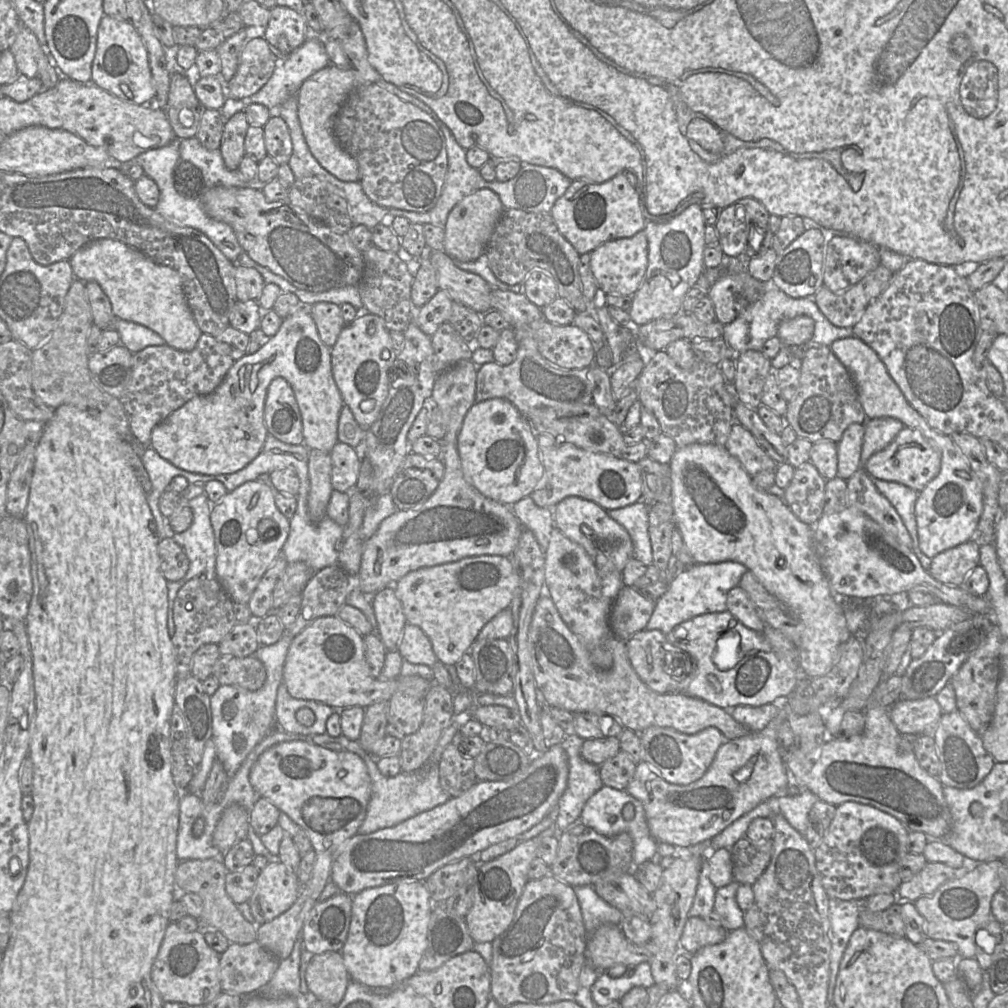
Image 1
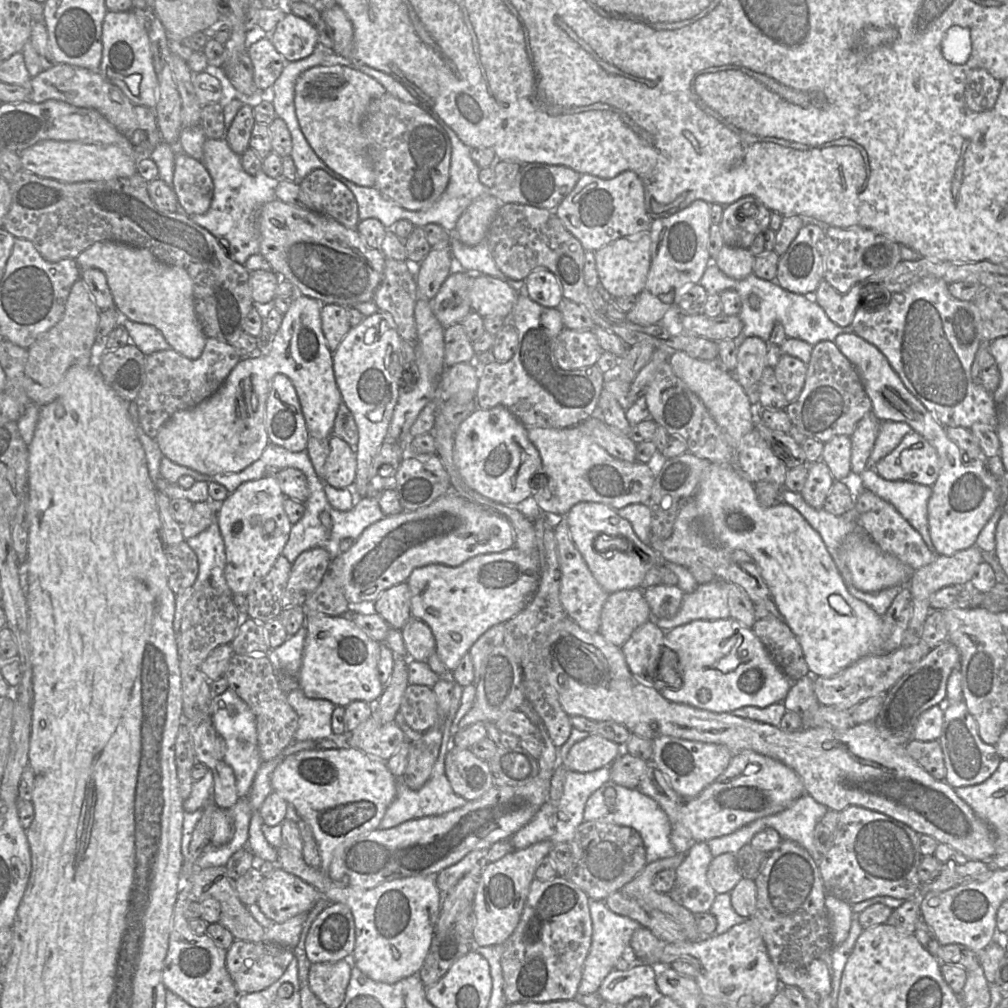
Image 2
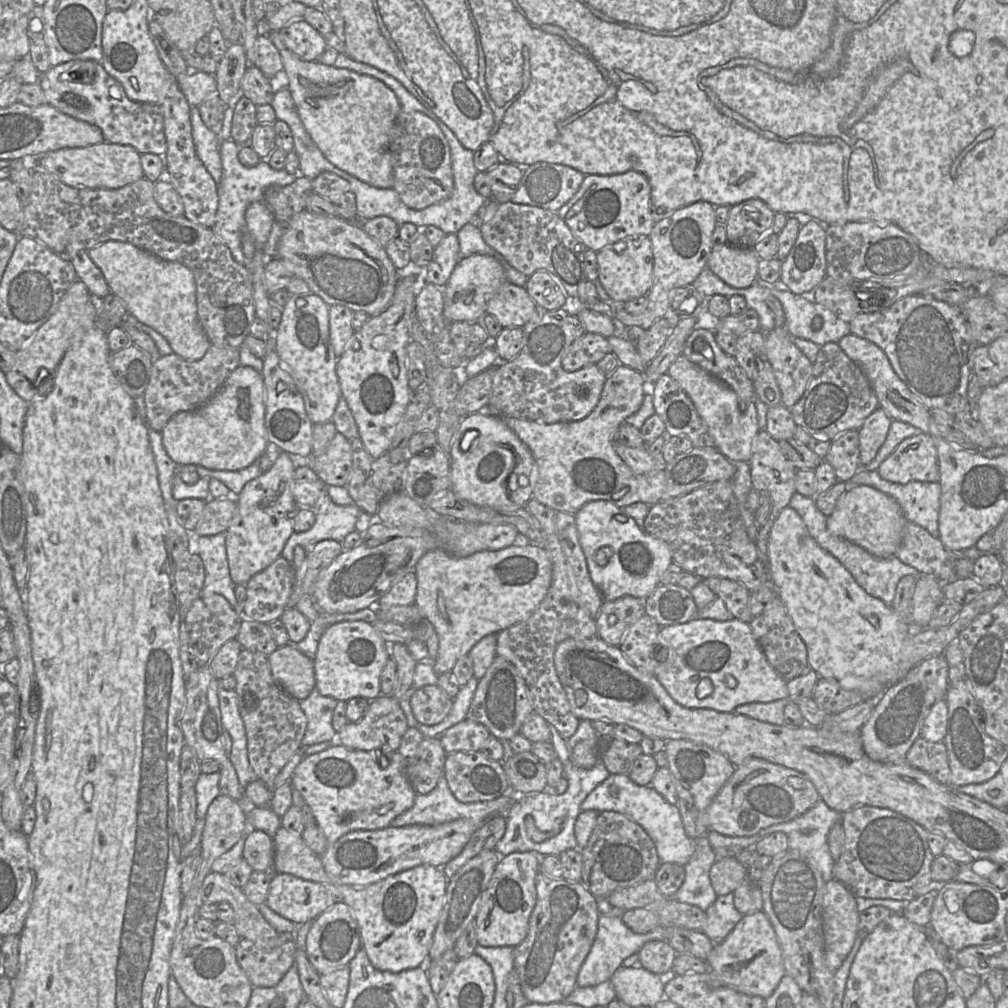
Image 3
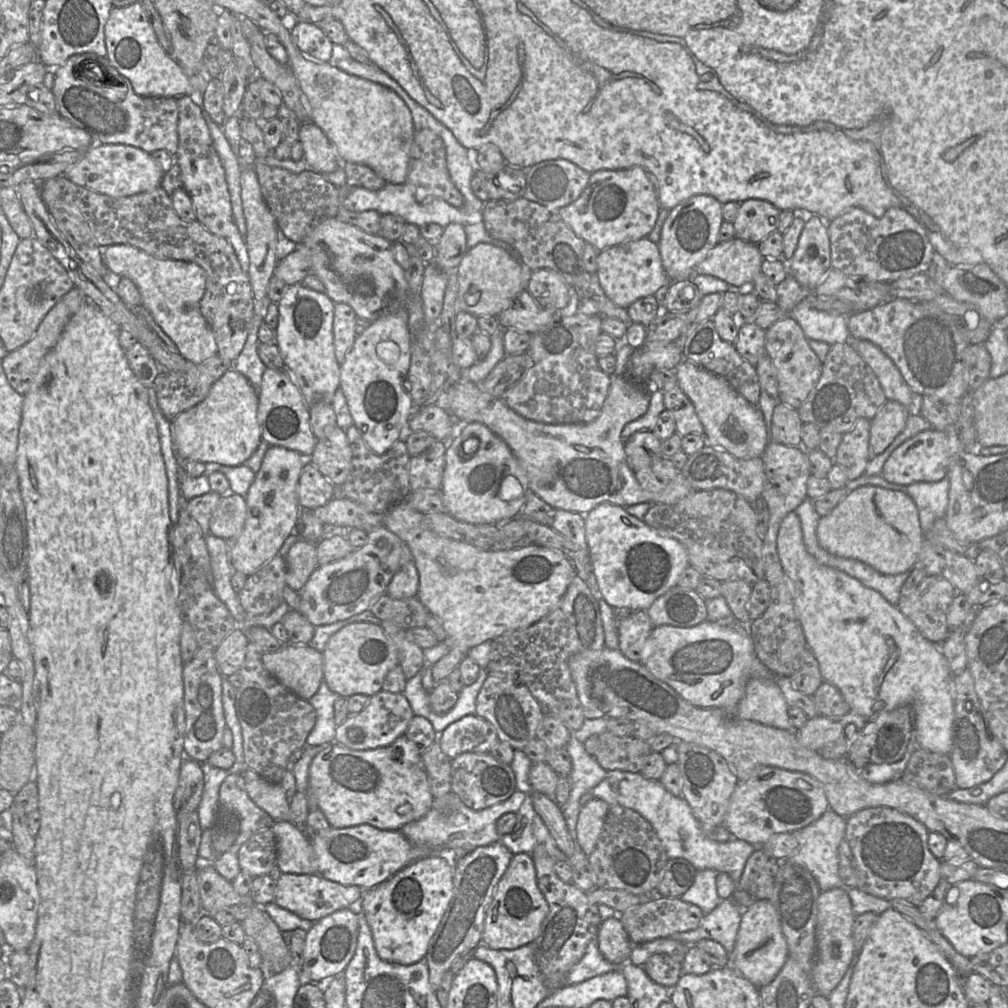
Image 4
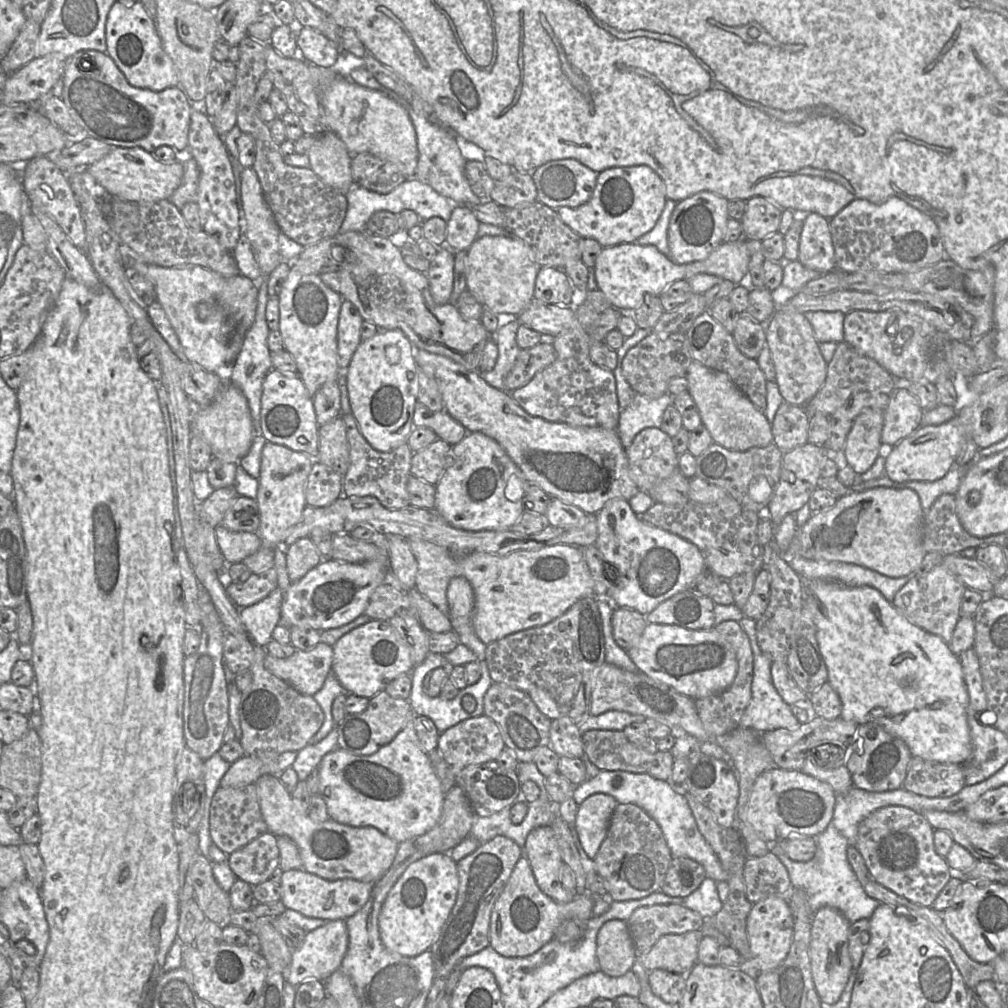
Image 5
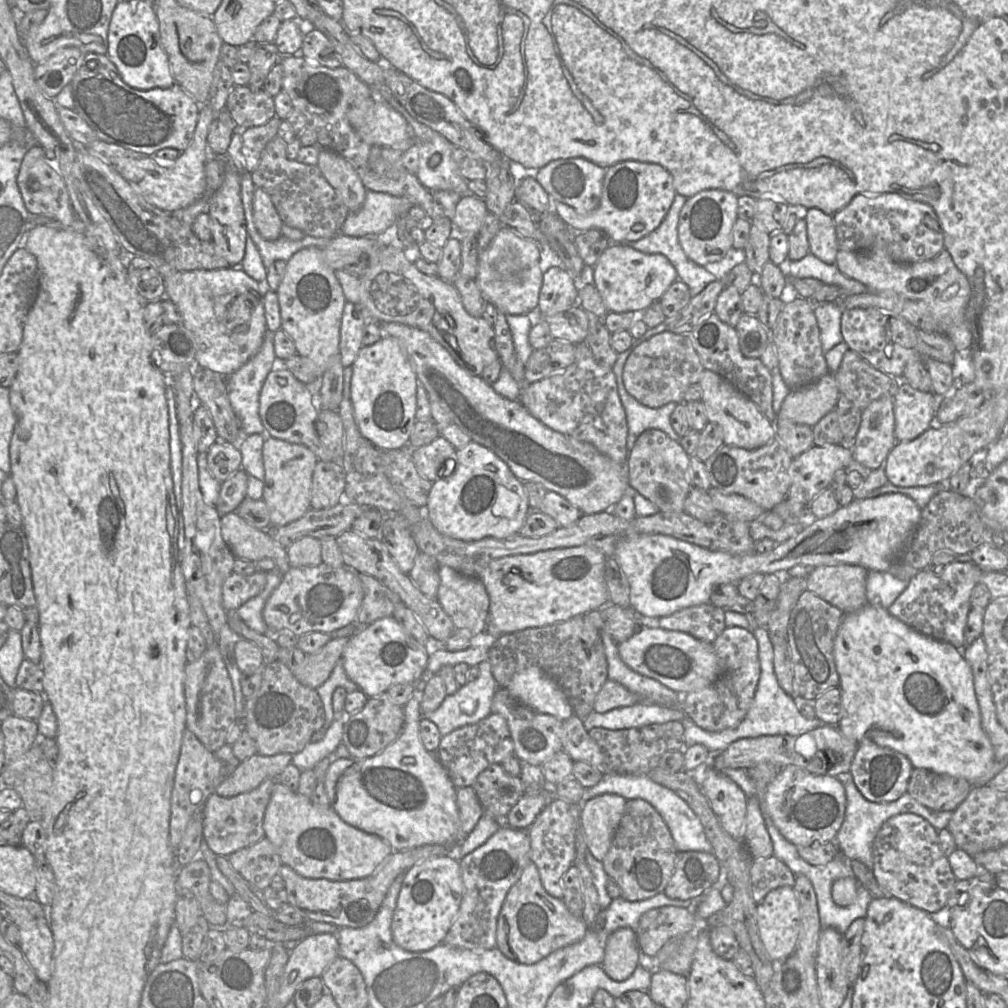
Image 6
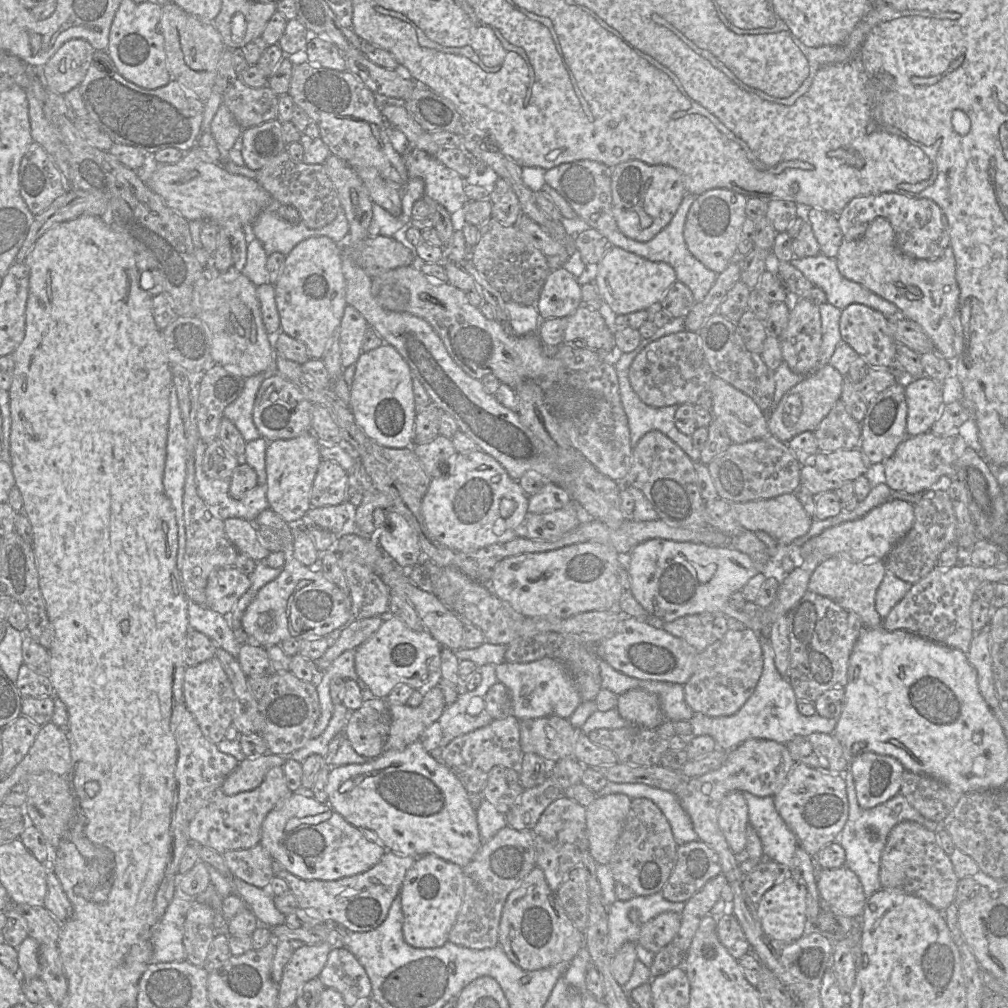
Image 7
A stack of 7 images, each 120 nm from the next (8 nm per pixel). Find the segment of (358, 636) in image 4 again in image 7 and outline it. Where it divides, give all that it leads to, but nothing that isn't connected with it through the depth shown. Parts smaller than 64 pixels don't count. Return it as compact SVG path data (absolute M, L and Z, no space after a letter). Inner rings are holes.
M387 616L378 631L355 649L355 670L375 698L387 699L392 689L399 684L407 684L423 695L432 687L438 686L440 676L441 645L427 631L413 631L400 618Z

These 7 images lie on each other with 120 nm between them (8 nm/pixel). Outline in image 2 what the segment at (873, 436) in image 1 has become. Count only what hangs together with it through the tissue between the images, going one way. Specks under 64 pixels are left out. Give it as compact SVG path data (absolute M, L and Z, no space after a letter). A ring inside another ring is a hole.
M881 421L866 469L874 469L877 462L891 453L900 444L904 436L911 431L912 428L905 422Z

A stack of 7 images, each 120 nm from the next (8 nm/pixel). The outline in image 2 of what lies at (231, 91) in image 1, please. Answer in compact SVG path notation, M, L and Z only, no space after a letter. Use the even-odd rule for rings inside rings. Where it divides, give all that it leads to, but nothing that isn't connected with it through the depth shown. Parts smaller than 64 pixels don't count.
M269 35L263 37L247 47L247 53L254 67L254 82L259 89L270 88L280 76L286 62L285 58L276 50Z

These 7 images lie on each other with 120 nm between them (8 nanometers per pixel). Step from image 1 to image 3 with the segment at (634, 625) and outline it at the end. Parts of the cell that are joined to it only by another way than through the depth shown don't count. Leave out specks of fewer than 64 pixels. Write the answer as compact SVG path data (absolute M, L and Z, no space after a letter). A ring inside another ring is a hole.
M623 596L614 601L604 601L596 618L597 635L607 644L619 647L629 628L645 614L645 599Z

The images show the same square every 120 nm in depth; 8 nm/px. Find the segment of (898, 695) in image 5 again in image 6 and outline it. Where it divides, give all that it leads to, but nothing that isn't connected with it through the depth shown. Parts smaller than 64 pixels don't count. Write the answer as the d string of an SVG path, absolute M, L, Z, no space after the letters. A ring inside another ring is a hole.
M867 604L858 611L844 615L838 628L833 645L833 656L839 675L839 689L841 698L841 718L837 725L839 731L847 738L859 743L862 739L869 739L880 747L890 748L905 755L913 768L923 768L938 774L947 774L966 779L972 786L980 785L981 779L990 771L993 759L993 746L982 728L980 708L974 689L971 666L965 660L963 651L951 643L936 640L913 629L898 618L892 616L881 606Z

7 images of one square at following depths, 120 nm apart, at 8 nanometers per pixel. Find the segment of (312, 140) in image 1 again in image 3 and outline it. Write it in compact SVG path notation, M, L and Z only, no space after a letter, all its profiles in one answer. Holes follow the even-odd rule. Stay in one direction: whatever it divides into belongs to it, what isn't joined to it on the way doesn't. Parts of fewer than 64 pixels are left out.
M279 31L268 32L267 36L283 61L282 82L291 93L306 131L326 159L371 186L392 188L390 129L402 111L394 91L372 76L299 58L285 46Z

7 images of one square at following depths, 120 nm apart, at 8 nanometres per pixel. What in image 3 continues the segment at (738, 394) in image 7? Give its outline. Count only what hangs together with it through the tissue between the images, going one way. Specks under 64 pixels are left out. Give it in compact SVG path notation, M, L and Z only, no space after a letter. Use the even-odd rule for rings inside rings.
M683 354L674 360L667 374L692 400L714 439L716 449L734 463L738 461L749 463L752 443L760 430L754 401L748 403L745 411L741 411L738 397L729 386L689 361Z

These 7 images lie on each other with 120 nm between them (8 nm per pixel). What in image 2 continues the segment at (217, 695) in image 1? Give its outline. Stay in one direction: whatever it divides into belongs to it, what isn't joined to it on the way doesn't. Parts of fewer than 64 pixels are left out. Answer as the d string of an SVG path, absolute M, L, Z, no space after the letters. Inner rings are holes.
M303 626L295 635L289 636L282 645L269 650L266 656L275 672L284 671L298 678L306 636L307 629ZM231 689L212 698L211 715L216 732L226 742L227 750L223 760L234 772L238 800L247 798L262 763L258 749L255 715Z

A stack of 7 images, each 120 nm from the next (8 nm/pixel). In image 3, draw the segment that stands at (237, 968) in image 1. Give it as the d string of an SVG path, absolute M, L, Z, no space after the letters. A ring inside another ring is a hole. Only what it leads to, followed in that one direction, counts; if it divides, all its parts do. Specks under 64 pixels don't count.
M243 938L235 948L237 962L253 988L276 986L294 965L298 949L295 941L287 941L272 950L263 950Z

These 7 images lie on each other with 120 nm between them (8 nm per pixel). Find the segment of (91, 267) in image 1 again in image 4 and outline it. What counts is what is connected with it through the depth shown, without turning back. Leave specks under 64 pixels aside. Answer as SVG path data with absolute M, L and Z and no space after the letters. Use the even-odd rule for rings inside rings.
M113 244L100 247L102 261L113 277L127 277L134 282L141 295L141 305L152 315L155 322L175 343L178 352L187 361L201 363L218 353L214 334L200 312L199 302L206 289L206 272L195 262L162 260L128 244Z

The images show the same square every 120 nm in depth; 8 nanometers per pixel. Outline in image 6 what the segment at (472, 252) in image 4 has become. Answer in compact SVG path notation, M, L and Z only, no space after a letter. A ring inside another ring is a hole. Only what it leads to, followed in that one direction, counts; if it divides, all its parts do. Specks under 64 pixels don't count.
M501 227L486 251L480 254L475 281L486 301L492 303L498 311L506 315L526 315L538 310L543 281L539 262L540 247L535 241L526 239L507 227Z

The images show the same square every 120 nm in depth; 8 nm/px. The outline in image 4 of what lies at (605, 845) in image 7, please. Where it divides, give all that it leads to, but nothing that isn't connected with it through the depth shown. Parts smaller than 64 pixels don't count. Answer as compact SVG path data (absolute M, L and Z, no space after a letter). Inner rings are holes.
M591 799L581 807L576 831L579 845L589 856L597 843L602 831L610 805L601 799Z

